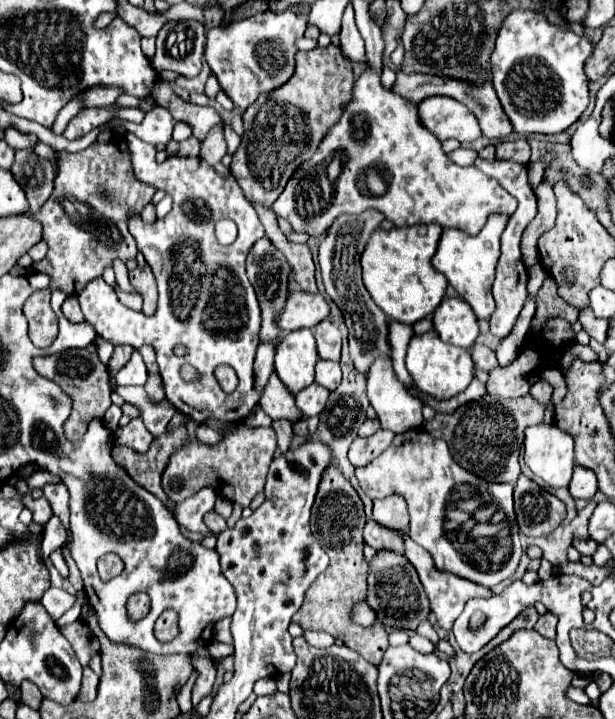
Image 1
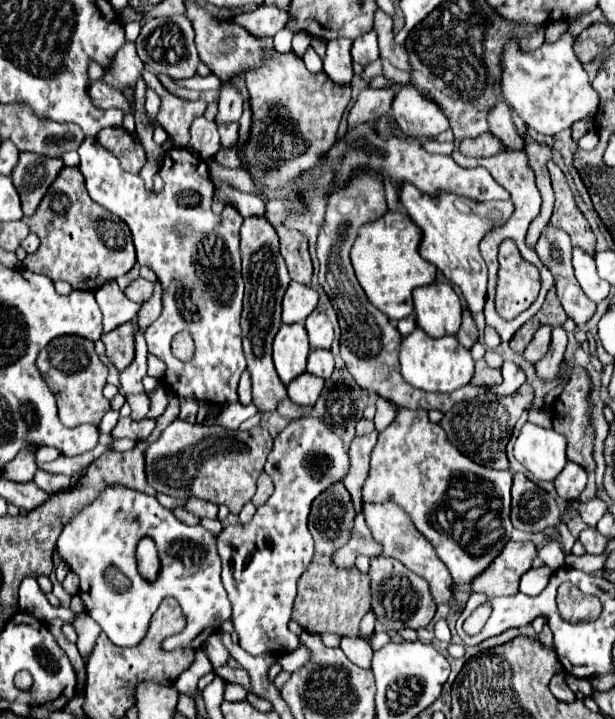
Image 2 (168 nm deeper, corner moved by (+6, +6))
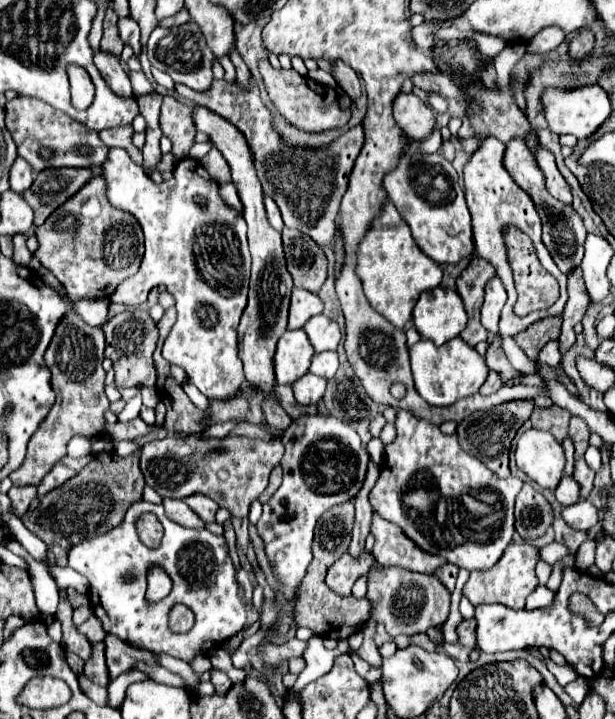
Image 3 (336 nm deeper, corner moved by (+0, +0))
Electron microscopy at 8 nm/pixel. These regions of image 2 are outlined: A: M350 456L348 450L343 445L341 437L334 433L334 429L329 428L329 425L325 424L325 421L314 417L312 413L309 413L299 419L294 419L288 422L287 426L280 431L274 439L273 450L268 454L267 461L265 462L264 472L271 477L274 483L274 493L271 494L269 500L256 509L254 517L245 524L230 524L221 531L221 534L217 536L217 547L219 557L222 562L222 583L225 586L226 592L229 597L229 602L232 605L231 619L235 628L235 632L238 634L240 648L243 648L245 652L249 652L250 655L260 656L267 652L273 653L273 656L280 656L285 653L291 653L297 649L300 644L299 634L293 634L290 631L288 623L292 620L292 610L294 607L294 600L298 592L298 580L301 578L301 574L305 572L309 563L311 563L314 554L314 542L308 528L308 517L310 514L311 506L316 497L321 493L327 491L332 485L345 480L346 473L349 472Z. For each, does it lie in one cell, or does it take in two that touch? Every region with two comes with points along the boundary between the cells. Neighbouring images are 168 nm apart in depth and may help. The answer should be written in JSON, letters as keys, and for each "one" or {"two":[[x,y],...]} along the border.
{"A":"one"}

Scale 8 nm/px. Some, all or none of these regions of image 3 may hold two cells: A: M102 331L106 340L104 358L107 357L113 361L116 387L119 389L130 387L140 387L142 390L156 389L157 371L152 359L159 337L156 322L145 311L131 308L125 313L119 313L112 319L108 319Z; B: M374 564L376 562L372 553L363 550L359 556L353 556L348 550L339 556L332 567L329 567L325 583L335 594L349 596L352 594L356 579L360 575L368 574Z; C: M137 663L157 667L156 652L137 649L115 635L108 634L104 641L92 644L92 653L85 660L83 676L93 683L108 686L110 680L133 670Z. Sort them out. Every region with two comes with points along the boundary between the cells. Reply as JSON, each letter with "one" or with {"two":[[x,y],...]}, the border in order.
{"A":"one","B":"one","C":{"two":[[104,641],[103,651],[110,679]]}}

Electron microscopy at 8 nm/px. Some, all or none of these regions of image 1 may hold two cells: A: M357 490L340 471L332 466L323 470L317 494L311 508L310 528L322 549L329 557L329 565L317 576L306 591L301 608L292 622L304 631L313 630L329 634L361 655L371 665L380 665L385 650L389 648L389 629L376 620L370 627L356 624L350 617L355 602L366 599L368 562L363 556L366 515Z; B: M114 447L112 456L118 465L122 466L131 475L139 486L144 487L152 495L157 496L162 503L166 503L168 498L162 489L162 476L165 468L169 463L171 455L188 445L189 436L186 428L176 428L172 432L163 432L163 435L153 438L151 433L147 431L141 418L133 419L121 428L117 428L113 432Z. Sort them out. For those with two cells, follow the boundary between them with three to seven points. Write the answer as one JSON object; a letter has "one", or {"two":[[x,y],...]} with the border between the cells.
{"A":"one","B":{"two":[[154,438],[148,448],[142,453],[123,444],[114,444]]}}

